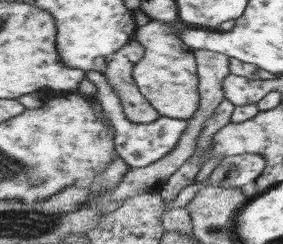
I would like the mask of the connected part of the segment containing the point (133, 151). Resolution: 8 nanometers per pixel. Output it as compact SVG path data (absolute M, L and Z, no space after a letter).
M92 68L85 72L89 82L95 87L95 97L99 100L103 114L110 121L113 128L113 150L130 168L142 168L152 164L155 160L166 156L171 152L179 142L180 136L187 130L186 121L170 119L167 117L158 117L148 124L132 124L132 121L126 120L123 111L119 105L119 99L107 84L107 79L101 70Z

